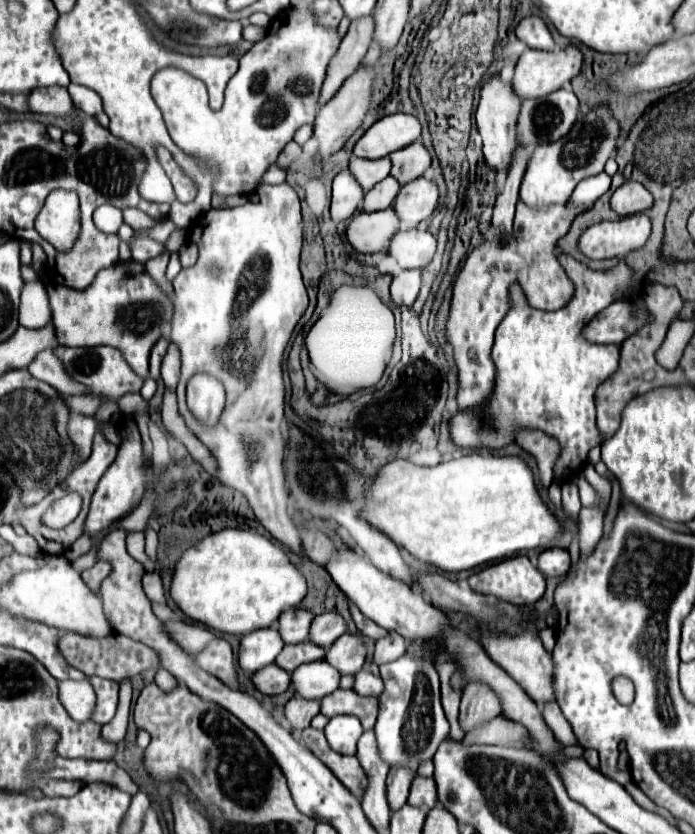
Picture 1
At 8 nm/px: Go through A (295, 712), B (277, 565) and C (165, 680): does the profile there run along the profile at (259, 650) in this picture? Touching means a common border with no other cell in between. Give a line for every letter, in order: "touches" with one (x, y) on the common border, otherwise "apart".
A: apart
B: touches (258, 629)
C: apart

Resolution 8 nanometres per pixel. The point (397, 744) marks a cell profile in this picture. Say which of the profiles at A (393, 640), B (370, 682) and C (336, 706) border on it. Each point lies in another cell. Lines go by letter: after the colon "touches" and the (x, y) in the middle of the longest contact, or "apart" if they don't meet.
A: touches (397, 658)
B: touches (382, 686)
C: touches (377, 713)

